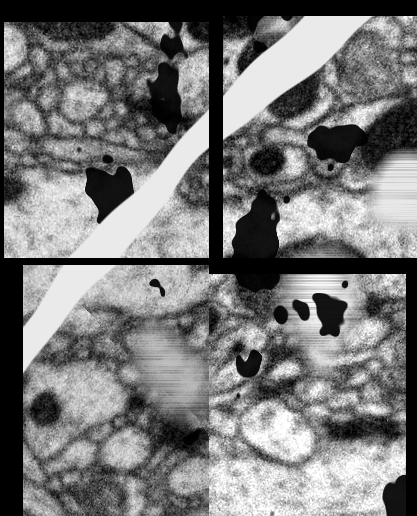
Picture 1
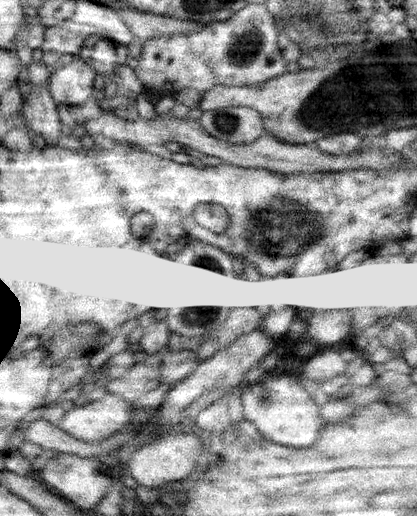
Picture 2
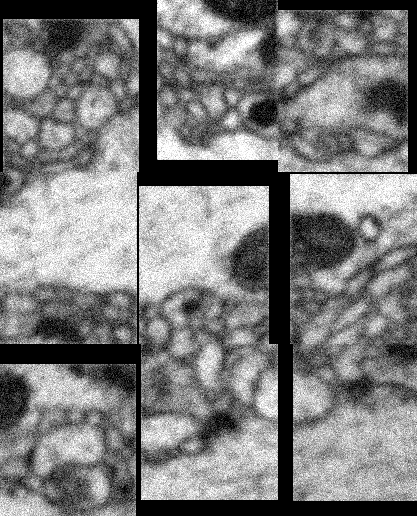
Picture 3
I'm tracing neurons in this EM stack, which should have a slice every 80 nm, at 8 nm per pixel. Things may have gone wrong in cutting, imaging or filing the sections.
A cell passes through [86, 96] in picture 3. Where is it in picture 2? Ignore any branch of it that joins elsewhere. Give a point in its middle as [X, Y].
[74, 84]

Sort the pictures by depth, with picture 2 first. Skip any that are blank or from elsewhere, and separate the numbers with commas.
2, 1, 3

